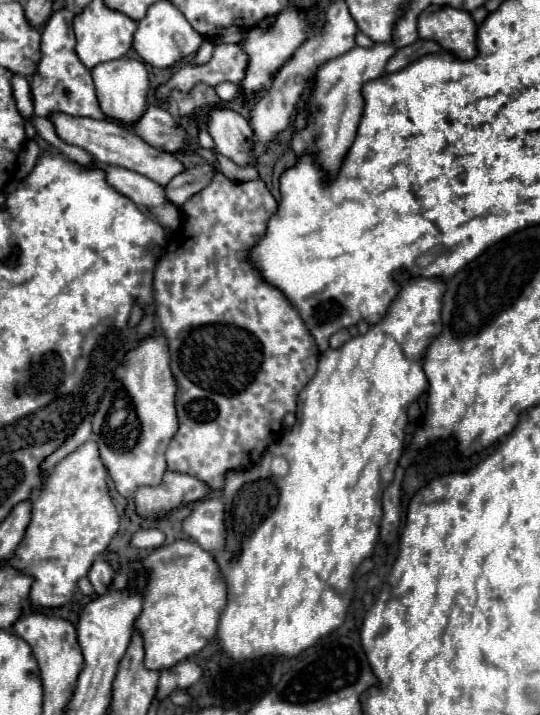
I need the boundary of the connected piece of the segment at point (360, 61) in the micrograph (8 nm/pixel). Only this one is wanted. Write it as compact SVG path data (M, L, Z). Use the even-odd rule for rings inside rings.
M390 42L374 44L370 48L354 46L350 52L342 54L334 60L328 60L316 72L316 78L314 78L316 90L314 90L312 98L308 100L308 104L312 104L312 108L316 108L314 126L310 124L308 128L304 128L304 132L300 132L300 136L290 138L290 144L296 152L296 156L306 154L306 152L316 152L318 164L324 170L334 174L340 168L342 158L346 156L348 148L352 146L352 142L356 138L356 128L358 128L358 122L360 122L360 116L364 110L362 86L384 74L384 68L394 52L396 52L396 48Z

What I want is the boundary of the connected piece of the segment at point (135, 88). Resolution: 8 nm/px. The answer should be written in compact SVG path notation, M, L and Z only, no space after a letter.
M118 58L112 62L102 62L92 68L92 78L96 84L96 96L100 110L114 122L122 126L134 126L144 110L146 110L146 96L148 96L148 72L140 60Z

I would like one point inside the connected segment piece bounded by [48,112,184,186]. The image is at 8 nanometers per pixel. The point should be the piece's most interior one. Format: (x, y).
(109, 143)

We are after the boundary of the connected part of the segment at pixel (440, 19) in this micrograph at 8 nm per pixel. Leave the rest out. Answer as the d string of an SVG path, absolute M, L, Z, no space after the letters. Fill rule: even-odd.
M442 6L440 10L424 10L418 16L418 36L434 40L446 52L468 60L476 56L476 22L464 10Z

